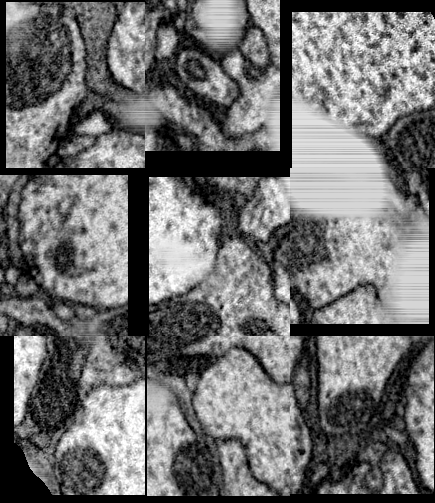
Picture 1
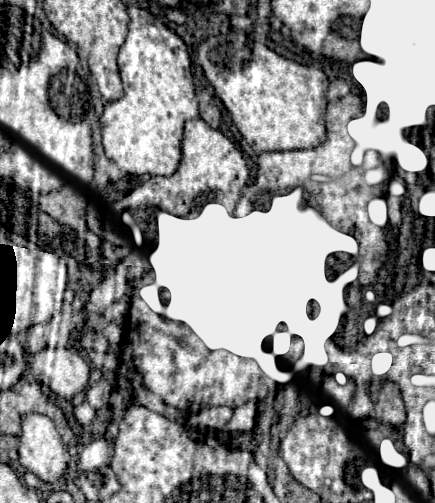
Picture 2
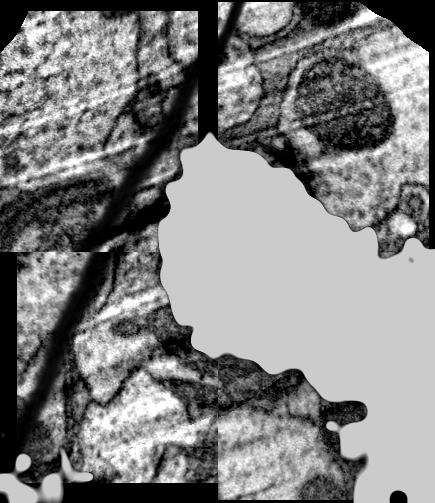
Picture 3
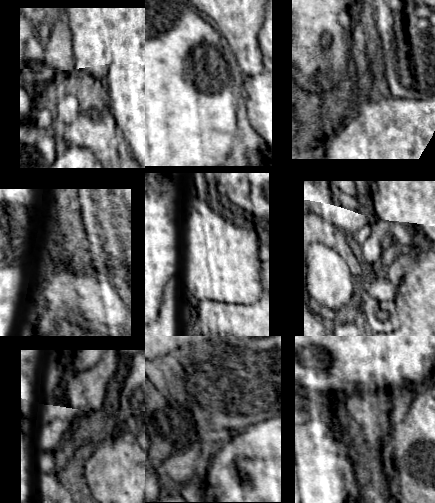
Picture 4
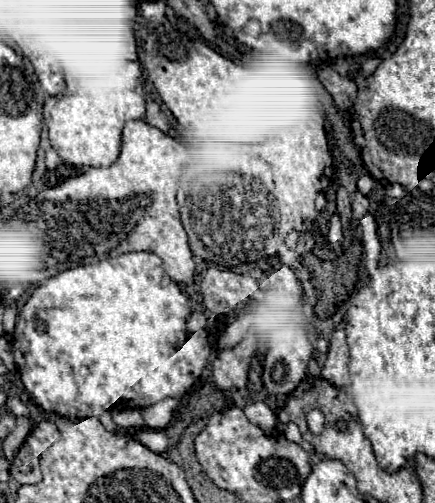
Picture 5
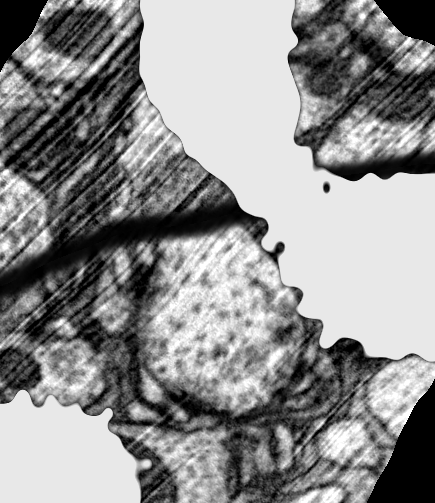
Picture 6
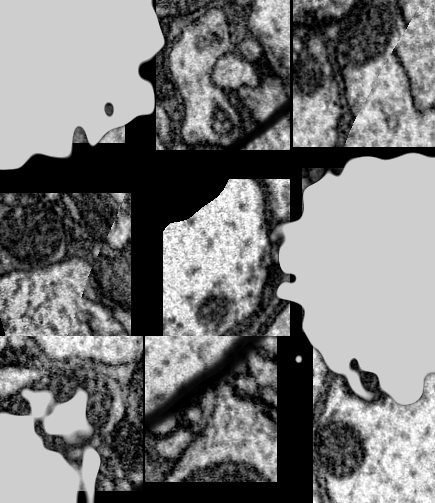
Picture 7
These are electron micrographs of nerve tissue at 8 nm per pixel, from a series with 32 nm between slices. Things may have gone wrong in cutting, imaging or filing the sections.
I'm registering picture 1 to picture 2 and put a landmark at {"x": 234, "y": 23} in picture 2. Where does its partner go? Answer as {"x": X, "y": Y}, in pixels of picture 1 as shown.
{"x": 366, "y": 435}

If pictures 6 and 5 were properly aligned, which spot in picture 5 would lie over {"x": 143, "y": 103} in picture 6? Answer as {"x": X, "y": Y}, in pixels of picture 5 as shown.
{"x": 314, "y": 159}

